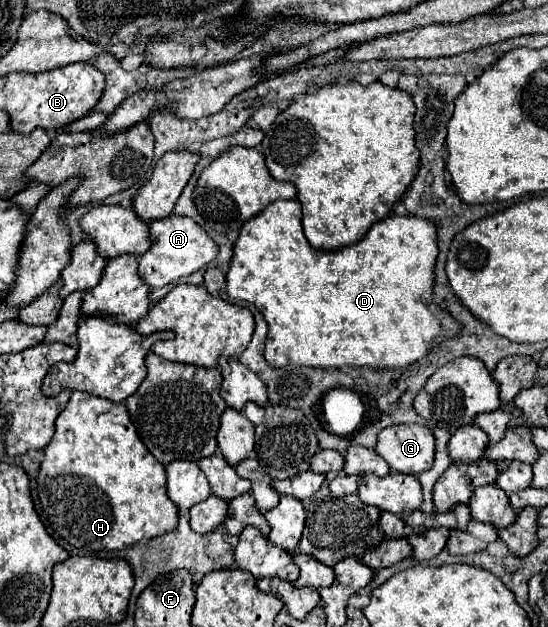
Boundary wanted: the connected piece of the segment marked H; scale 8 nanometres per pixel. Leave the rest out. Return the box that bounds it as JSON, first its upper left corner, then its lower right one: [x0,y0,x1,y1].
[37,391,177,551]

